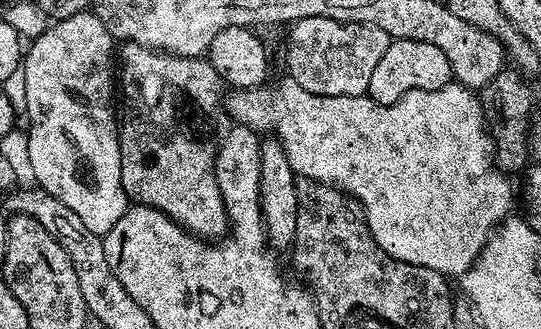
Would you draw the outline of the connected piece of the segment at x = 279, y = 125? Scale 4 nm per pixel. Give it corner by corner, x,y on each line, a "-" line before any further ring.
287,76
281,78
281,82
276,82
273,86
261,84
251,86
248,90
233,89
231,91
232,95
229,98
225,97
222,102
227,117
229,114
233,118
231,120
233,123
275,136
282,144
292,169
299,175
314,178
317,182
326,182
347,191
362,207
364,221
368,223
368,231
372,234
372,239
392,258
397,258
399,262
410,262
419,266
434,268
445,276
459,276
464,271
469,270
477,257
478,251
481,249
482,243
489,237
494,227
509,216
510,209
508,209
508,205
512,202
512,186
504,179
507,177
494,165
493,139
484,135
484,116
486,114
478,101
477,95
469,87
449,84
437,90
411,90
402,95
394,104
384,106
381,102
375,102
374,99
363,94
318,96
314,92
306,92
306,88
302,88
292,78

